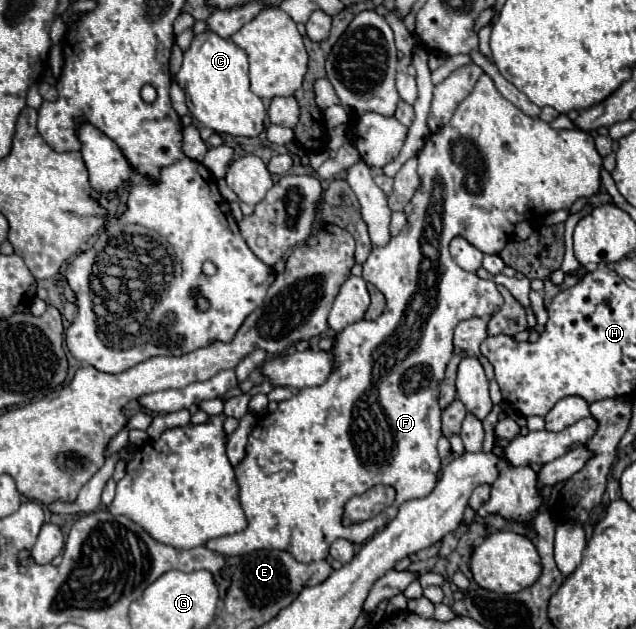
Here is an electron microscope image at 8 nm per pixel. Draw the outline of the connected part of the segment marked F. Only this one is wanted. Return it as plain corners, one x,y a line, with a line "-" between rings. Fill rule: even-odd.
483,74
477,80
473,92
463,102
459,102
459,106
453,112
453,118
449,120
449,124
443,126
439,132
431,134
425,140
425,146
423,146
423,150
419,154
419,170
417,170
419,178
421,178
421,186
415,192
413,200
405,206
405,214
407,214
405,228
399,232
399,236
391,238
391,242
387,246
383,246
383,248
375,246
371,250
367,262
363,264
363,280
375,284
383,292
383,296
387,300
387,308
383,310
383,314
377,320
373,320
373,322
355,322
355,324
347,326
347,330
337,334
335,348
331,350
335,354
337,362
335,362
333,374
329,376
329,380
325,384
315,386
315,388
301,388
293,398
289,398
285,402
279,402
279,408
275,412
263,416
257,422
257,426
251,430
247,446
245,446
245,458
235,466
235,480
237,480
237,486
239,486
239,502
241,502
241,508
245,510
245,516
247,516
249,524
247,524
247,528
243,532
237,532
237,534
231,534
231,536
225,536
225,538
217,538
211,544
211,550
219,552
223,556
243,556
243,554
249,554
251,550
263,550
263,548
285,550
285,552
293,554
299,562
309,564
309,562
327,558
329,556
329,546
337,538
345,538
345,540
349,540
353,544
363,544
379,528
387,526
387,522
391,522
391,518
395,518
397,508
403,502
427,496
435,488
437,474
439,474
439,468
441,468
441,460
439,460
439,454
437,454
437,440
441,438
441,424
439,424
439,420
431,420
431,426
429,426
427,416
429,416
431,406
437,404
439,384
443,380
447,362
453,356
453,330
461,320
475,318
475,316
485,318
485,316
495,314
499,310
499,306
503,306
503,298
501,298
495,282
481,280
477,274
465,272
453,262
453,258
449,256
449,242
455,236
462,236
484,254
499,254
503,250
503,246
507,244
507,232
509,232
509,238
511,238
517,222
529,220
529,218
539,218
539,216
545,216
545,214
555,212
555,210
569,210
575,200
597,194
599,188
601,188
599,170
601,170
601,156
597,154
595,144
593,144
593,136
589,132
583,132
583,130
559,130
557,132
555,128
551,128
541,118
531,118
531,116
523,114
517,106
513,106
507,98
501,96
501,92
495,88
491,76
-
375,484
393,486
395,492
397,492
395,502
389,508
385,508
381,512
381,516
373,516
371,520
355,522
355,524
345,526
343,524
343,514
345,514
345,504
349,502
349,498
361,496
363,492
367,492

